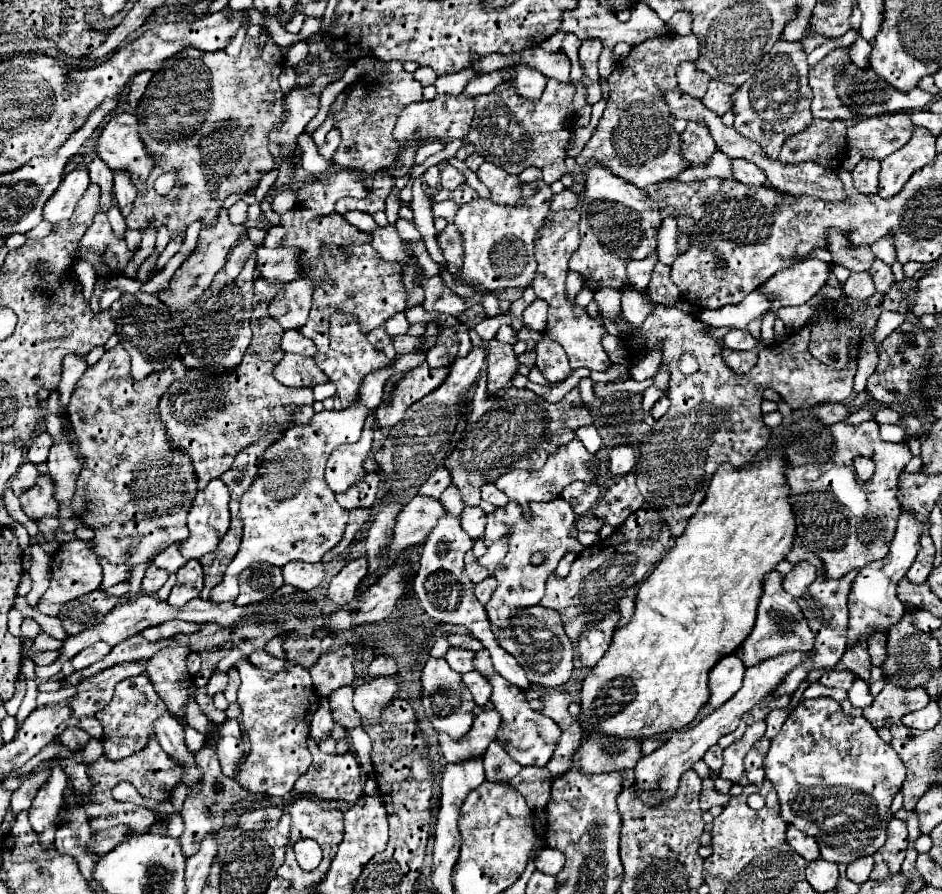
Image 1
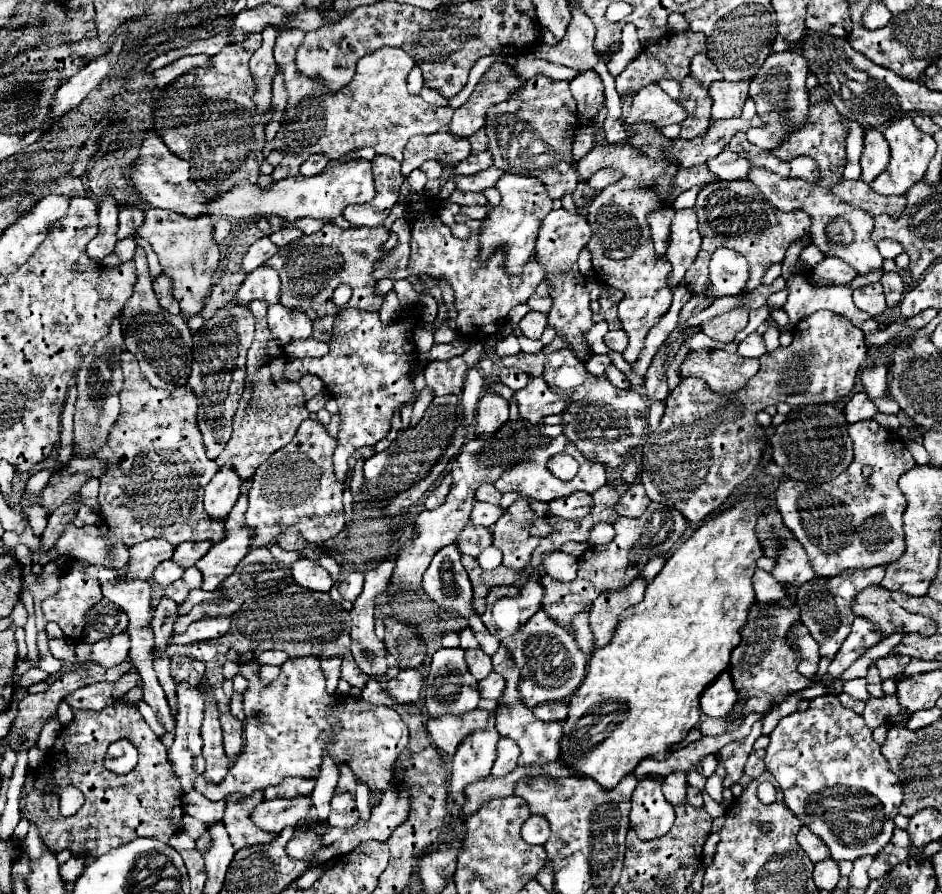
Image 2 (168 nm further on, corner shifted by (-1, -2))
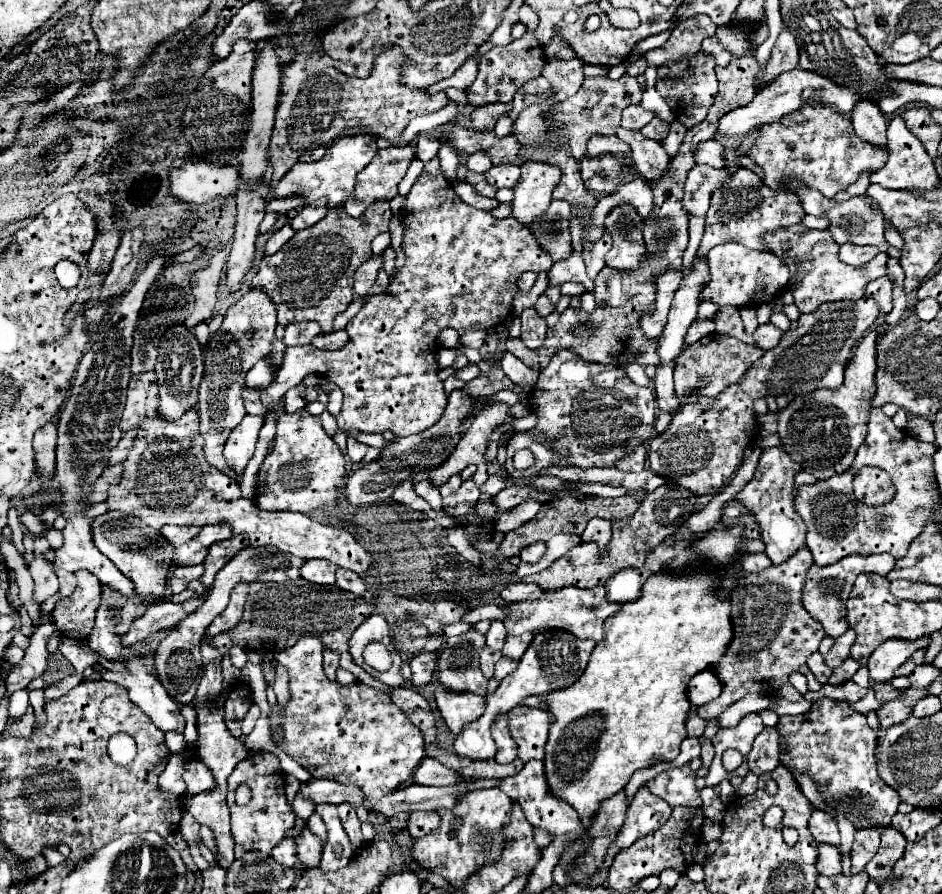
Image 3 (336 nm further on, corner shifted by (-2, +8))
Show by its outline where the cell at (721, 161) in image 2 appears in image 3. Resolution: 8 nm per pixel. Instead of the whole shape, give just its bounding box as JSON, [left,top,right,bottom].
[695,139,727,167]

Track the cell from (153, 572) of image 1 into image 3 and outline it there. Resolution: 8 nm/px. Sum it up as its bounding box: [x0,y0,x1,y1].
[175,539,209,565]

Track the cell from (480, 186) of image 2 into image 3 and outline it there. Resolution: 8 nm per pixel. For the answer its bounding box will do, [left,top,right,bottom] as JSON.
[485,165,521,189]

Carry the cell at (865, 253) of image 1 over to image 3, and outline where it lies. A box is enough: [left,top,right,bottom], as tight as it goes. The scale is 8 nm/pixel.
[747,105,889,199]

